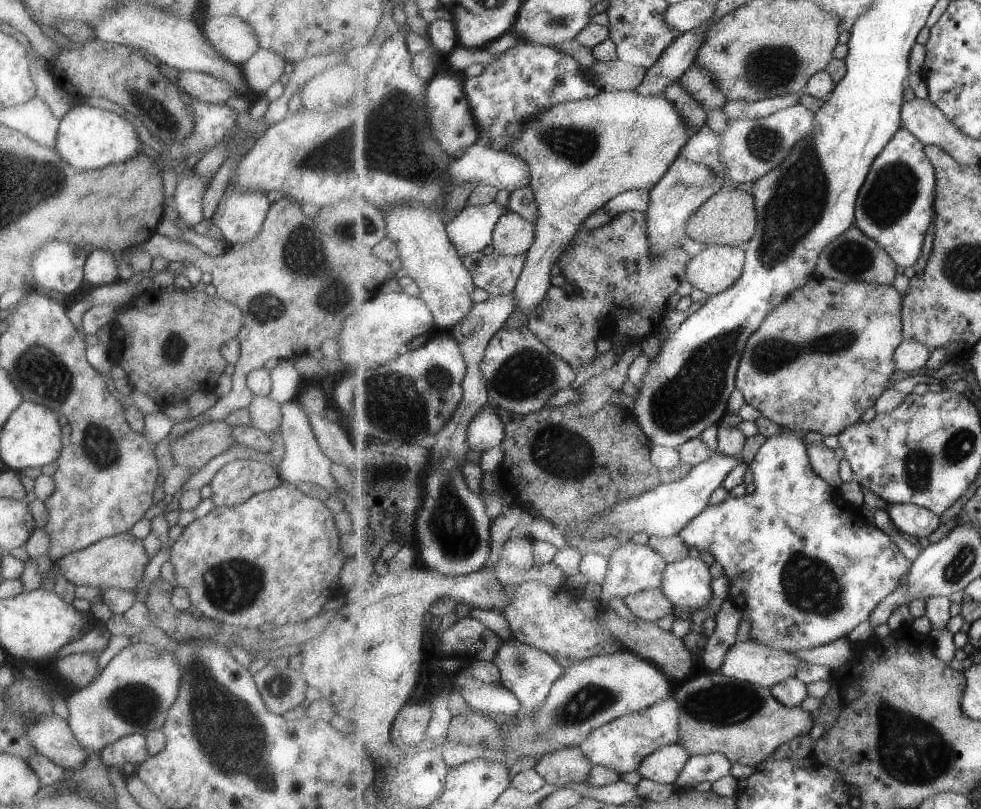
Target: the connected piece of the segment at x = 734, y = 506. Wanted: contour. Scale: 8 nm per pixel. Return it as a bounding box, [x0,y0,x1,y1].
[680,428,913,651]

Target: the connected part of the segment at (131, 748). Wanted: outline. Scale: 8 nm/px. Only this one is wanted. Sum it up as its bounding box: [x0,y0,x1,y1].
[99,735,148,768]

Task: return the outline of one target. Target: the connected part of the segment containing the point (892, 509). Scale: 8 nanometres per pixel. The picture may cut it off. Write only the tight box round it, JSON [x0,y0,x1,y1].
[886,503,941,537]

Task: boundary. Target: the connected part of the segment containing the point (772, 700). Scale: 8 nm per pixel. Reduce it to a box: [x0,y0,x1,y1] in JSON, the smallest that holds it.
[673,671,815,766]

